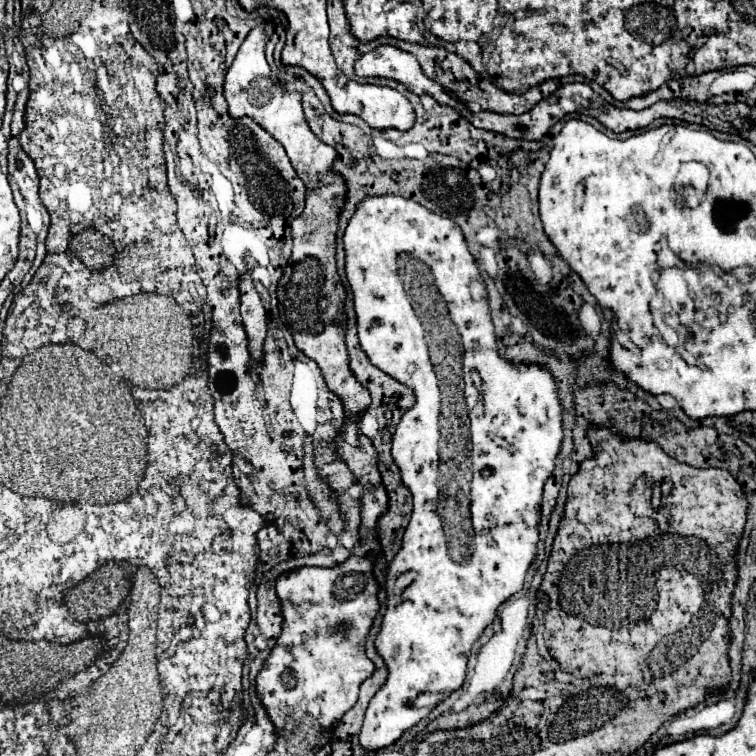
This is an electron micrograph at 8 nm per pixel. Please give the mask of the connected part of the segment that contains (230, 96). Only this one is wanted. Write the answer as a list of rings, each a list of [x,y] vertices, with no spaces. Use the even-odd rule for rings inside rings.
[[[256,26],[246,40],[242,42],[232,66],[224,78],[224,96],[228,102],[230,118],[250,116],[258,122],[266,132],[270,132],[288,152],[288,158],[304,180],[308,188],[306,208],[304,212],[292,222],[292,258],[284,270],[282,282],[278,282],[278,300],[280,300],[280,318],[294,336],[296,346],[312,358],[320,370],[324,372],[328,388],[336,392],[344,400],[344,410],[348,422],[358,422],[360,416],[370,406],[370,392],[356,380],[350,370],[350,356],[346,350],[346,314],[344,300],[346,290],[340,282],[336,272],[336,230],[338,230],[338,216],[346,200],[346,182],[340,174],[332,172],[332,164],[338,158],[336,148],[324,144],[316,134],[310,130],[304,112],[302,100],[298,92],[286,92],[280,84],[272,80],[272,70],[264,58],[268,34],[264,26]],[[332,292],[340,294],[340,300],[332,300]]]

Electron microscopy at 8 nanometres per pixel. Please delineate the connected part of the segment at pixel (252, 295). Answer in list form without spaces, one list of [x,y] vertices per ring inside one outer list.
[[[250,272],[242,274],[242,278],[240,278],[240,302],[242,302],[240,310],[242,310],[244,328],[246,328],[246,334],[250,340],[252,358],[262,360],[262,342],[266,338],[266,310],[252,284]]]

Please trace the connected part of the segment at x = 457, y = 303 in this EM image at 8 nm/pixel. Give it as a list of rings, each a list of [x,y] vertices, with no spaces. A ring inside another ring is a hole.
[[[370,196],[358,204],[356,214],[346,226],[344,250],[346,274],[354,292],[360,346],[374,366],[412,388],[416,396],[416,404],[406,410],[392,436],[392,458],[400,468],[402,482],[414,496],[414,510],[404,532],[404,548],[400,548],[388,568],[388,608],[382,620],[380,634],[376,636],[376,650],[388,666],[388,680],[370,700],[358,736],[364,752],[376,752],[394,744],[404,734],[404,730],[426,718],[438,702],[448,698],[464,684],[472,644],[482,636],[484,628],[492,624],[492,620],[496,618],[496,608],[506,598],[522,590],[526,570],[530,568],[538,552],[538,530],[530,530],[524,524],[520,510],[534,510],[540,504],[542,488],[554,470],[554,460],[558,456],[564,432],[558,384],[550,370],[542,364],[510,362],[500,356],[488,302],[476,302],[470,296],[468,286],[472,280],[480,280],[480,272],[456,222],[442,218],[422,204],[402,196]],[[404,254],[412,256],[412,260],[424,262],[434,278],[434,284],[422,284],[422,280],[418,282],[416,272],[406,274],[404,270],[400,270],[400,256]],[[406,282],[410,290],[416,292],[406,292]],[[436,292],[448,308],[452,322],[450,326],[458,330],[460,342],[442,342],[440,338],[438,344],[432,344],[432,332],[446,330],[440,314],[442,306],[436,306],[440,304],[436,300]],[[460,366],[464,380],[464,402],[460,400]],[[472,370],[476,370],[482,378],[480,390],[476,390],[474,382],[470,382]],[[446,504],[450,504],[450,512],[454,512],[454,532],[450,532],[448,526],[450,518],[444,516],[448,514],[444,510]],[[462,510],[468,512],[468,522],[462,522]],[[470,520],[476,534],[474,550],[468,560]],[[484,528],[492,530],[490,536],[482,534]],[[406,572],[416,572],[414,580],[406,588],[396,590],[396,580]],[[420,694],[432,696],[436,700],[432,700],[432,704],[428,706],[412,708],[412,704],[416,702],[412,698]]]

